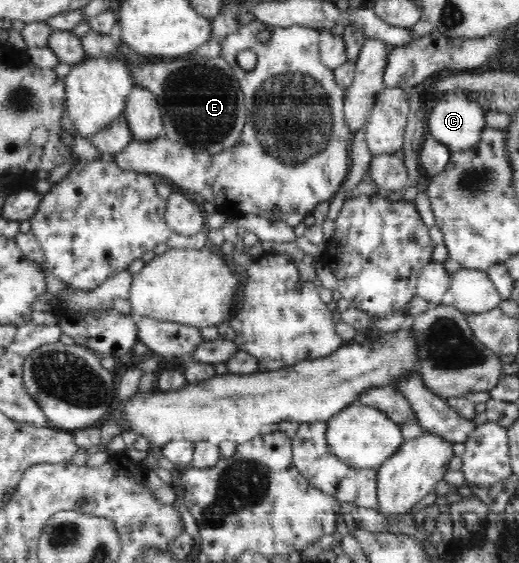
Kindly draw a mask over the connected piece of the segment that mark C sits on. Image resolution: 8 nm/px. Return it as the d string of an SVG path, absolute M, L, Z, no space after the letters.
M454 89L441 95L442 97L438 97L436 105L432 108L430 116L427 117L429 134L449 147L451 152L473 148L481 138L482 130L486 129L484 121L486 111L473 98L473 93L467 89Z

